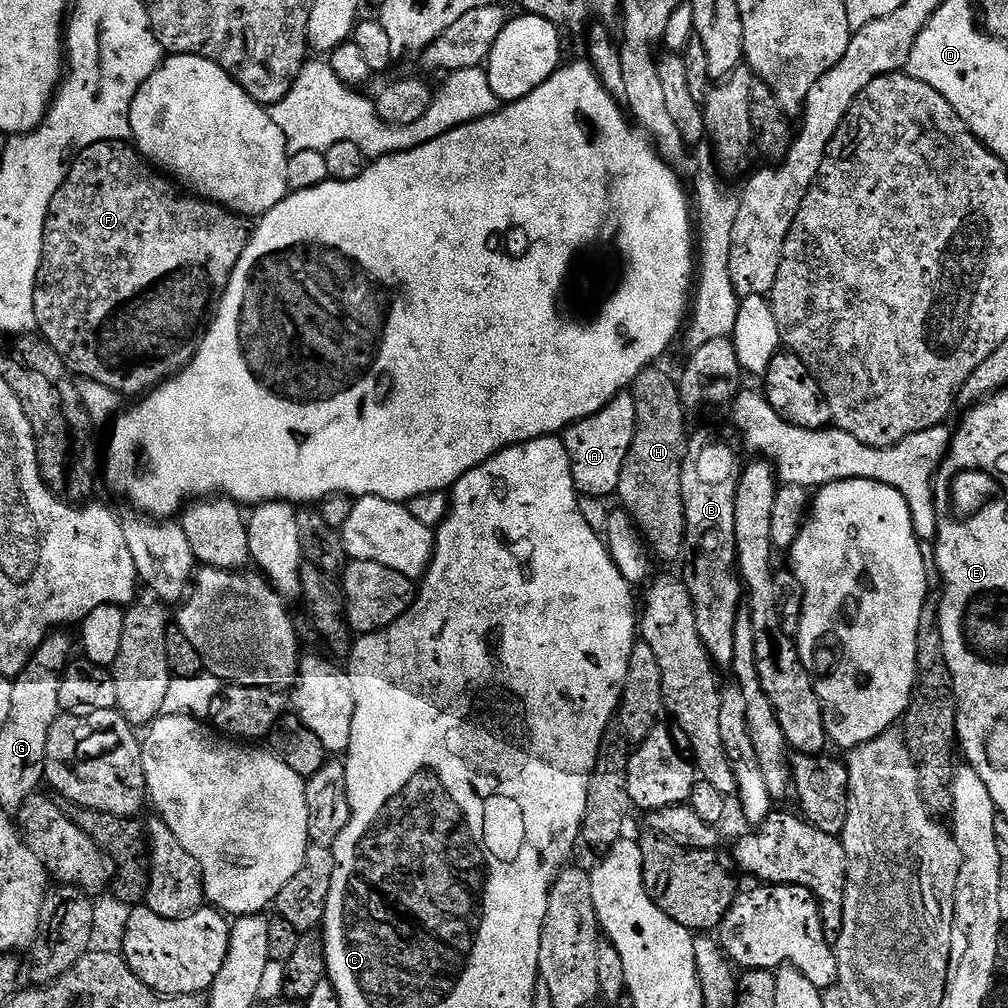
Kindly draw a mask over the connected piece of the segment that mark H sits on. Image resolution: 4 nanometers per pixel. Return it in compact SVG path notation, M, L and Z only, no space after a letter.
M660 366L645 368L630 388L638 406L634 442L622 466L620 491L623 511L632 517L641 537L653 553L676 560L686 552L686 514L682 502L682 466L688 452L690 427L680 397L680 385Z

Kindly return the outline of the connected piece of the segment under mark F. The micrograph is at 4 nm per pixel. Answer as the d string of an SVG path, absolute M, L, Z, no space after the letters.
M107 140L90 146L72 161L67 178L62 182L58 194L54 194L54 202L50 202L44 227L42 262L34 290L34 314L39 335L61 356L69 373L75 374L80 380L102 382L102 386L110 386L110 390L117 392L121 398L147 396L164 381L180 375L200 349L200 343L208 333L208 327L212 325L226 294L226 286L234 274L234 266L238 266L238 258L242 258L242 250L246 250L248 245L248 224L245 217L230 212L227 208L221 208L220 205L195 195L185 194L171 179L165 178L145 160L131 143Z

